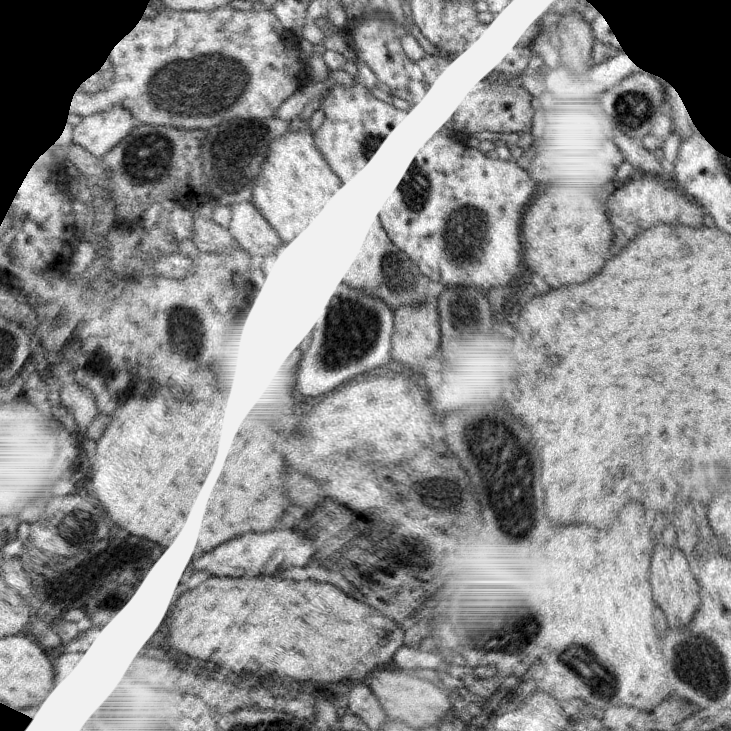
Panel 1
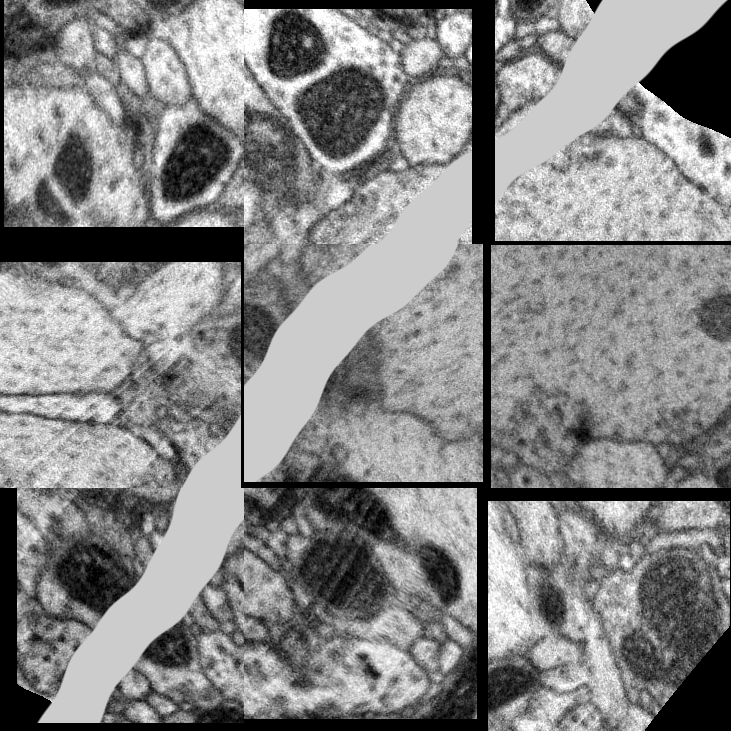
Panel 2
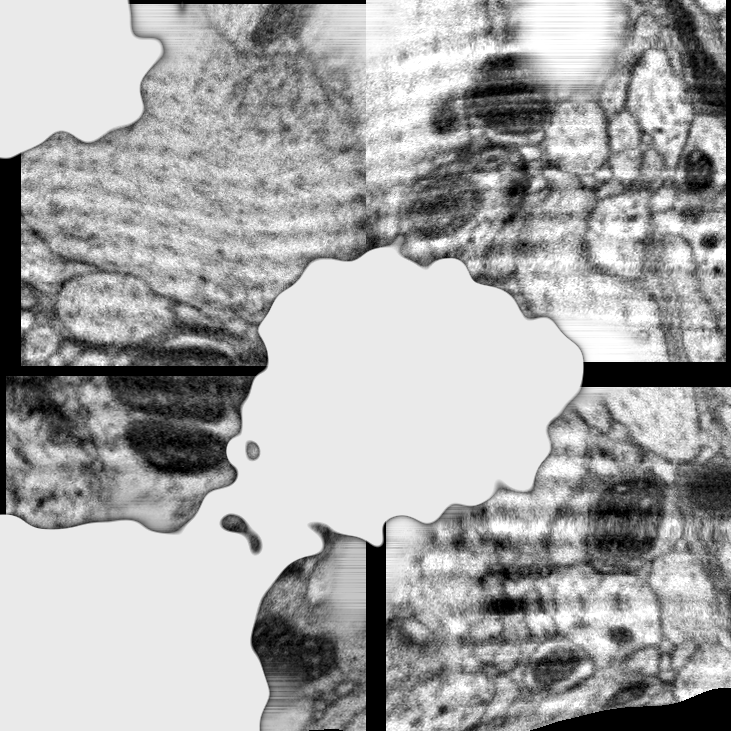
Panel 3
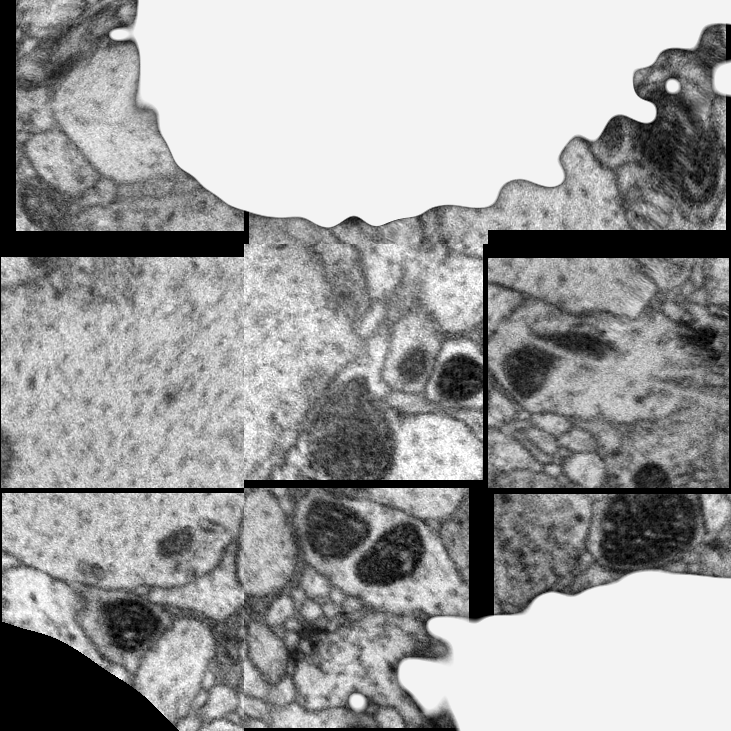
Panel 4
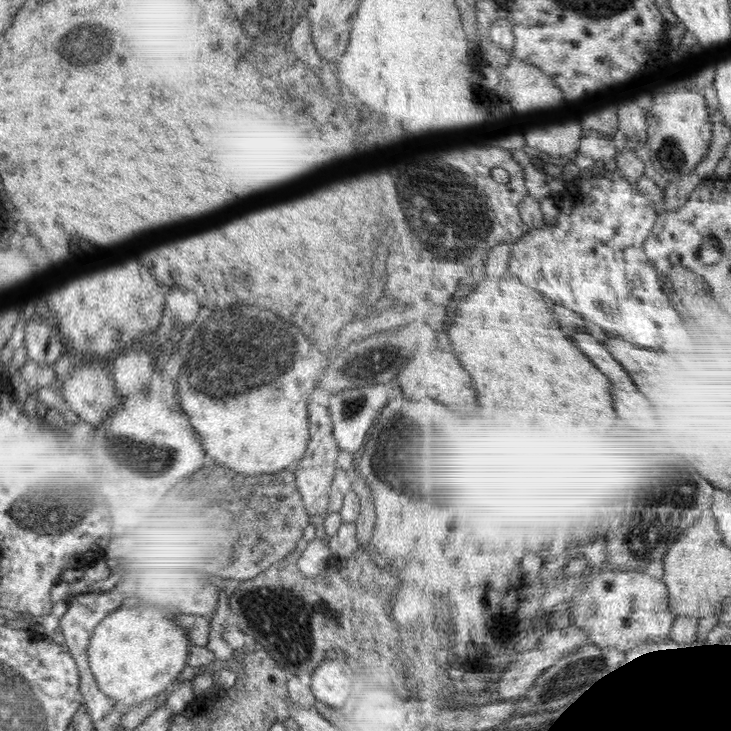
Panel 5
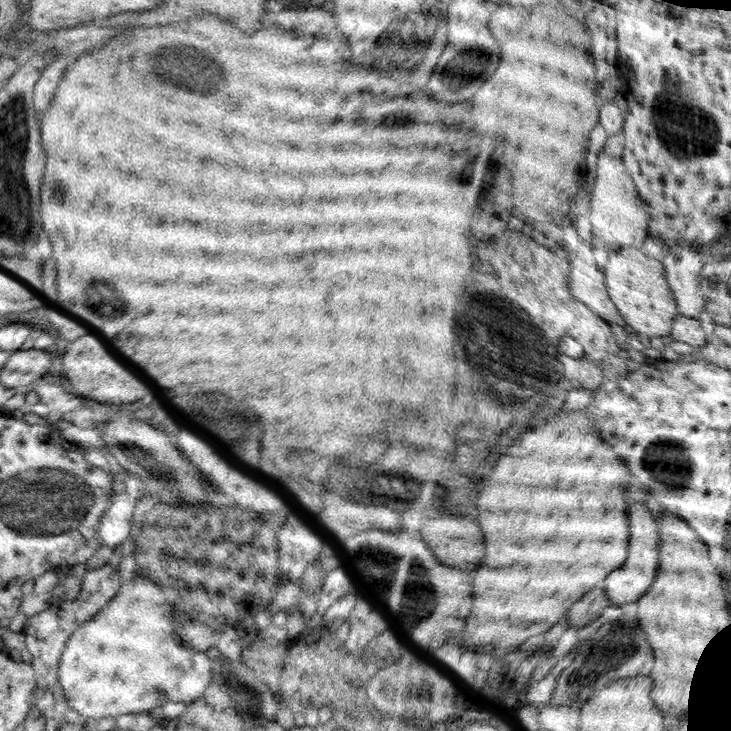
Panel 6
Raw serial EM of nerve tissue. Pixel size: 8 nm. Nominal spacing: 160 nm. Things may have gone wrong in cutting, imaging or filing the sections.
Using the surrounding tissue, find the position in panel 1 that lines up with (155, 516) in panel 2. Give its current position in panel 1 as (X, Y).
(346, 701)

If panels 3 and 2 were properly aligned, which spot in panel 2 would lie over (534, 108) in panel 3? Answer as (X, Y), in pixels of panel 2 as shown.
(313, 587)

